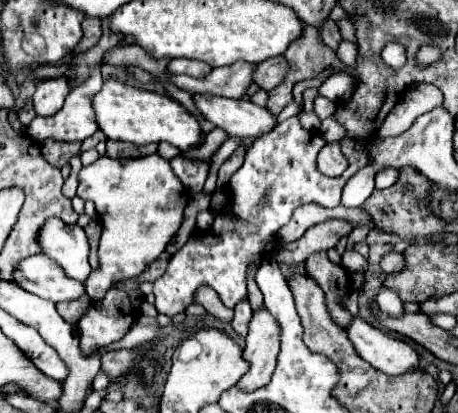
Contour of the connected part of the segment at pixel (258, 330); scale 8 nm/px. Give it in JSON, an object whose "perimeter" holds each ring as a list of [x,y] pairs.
{"perimeter":[[[267,308],[253,314],[249,322],[249,334],[245,338],[243,358],[249,362],[249,372],[237,382],[243,392],[251,392],[267,386],[275,370],[279,354],[279,326]]]}

